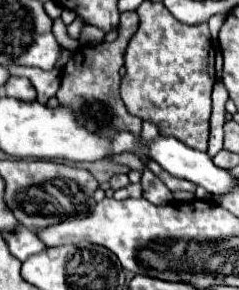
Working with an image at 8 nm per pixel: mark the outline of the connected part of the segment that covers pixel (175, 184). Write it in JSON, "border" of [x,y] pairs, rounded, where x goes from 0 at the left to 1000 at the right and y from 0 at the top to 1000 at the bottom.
{"border":[[[632,559],[623,566],[623,579],[674,614],[674,628],[707,648],[707,655],[724,655],[724,662],[741,662],[741,655],[774,655],[774,662],[816,662],[816,634],[799,634],[799,628],[774,628],[774,621],[749,621],[749,614],[732,614],[732,607],[715,607],[715,600],[699,600],[657,559]]]}

